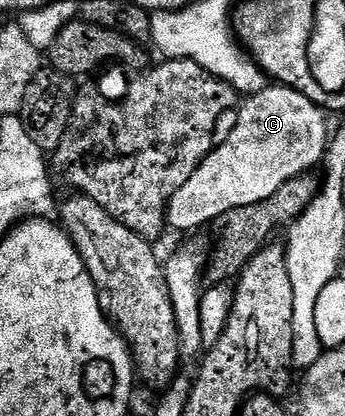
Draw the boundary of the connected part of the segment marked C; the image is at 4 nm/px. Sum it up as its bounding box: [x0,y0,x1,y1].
[166,85,328,233]

